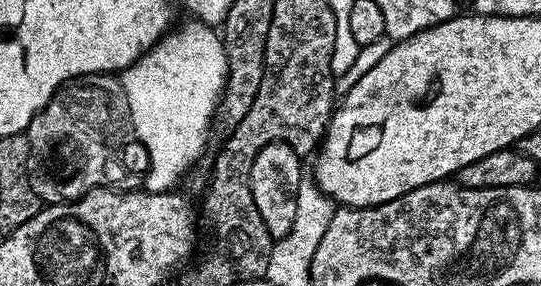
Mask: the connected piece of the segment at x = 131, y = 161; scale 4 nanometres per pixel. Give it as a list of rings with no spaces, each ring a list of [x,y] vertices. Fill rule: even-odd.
[[[114,74],[67,80],[36,113],[25,134],[31,146],[33,193],[44,204],[70,203],[100,189],[124,192],[143,187],[149,157],[135,132],[122,78]]]

